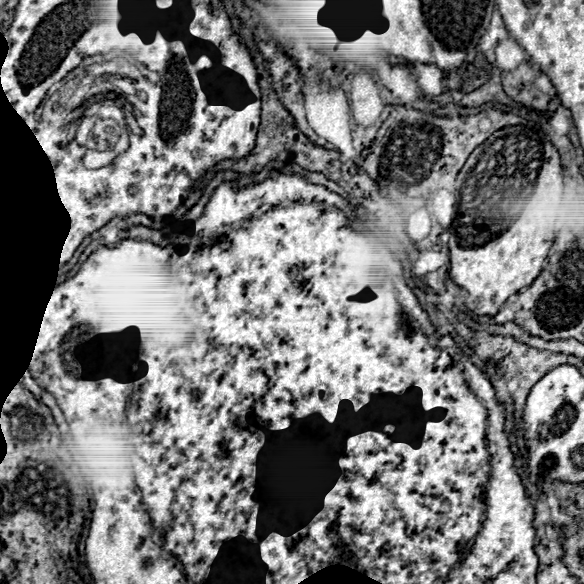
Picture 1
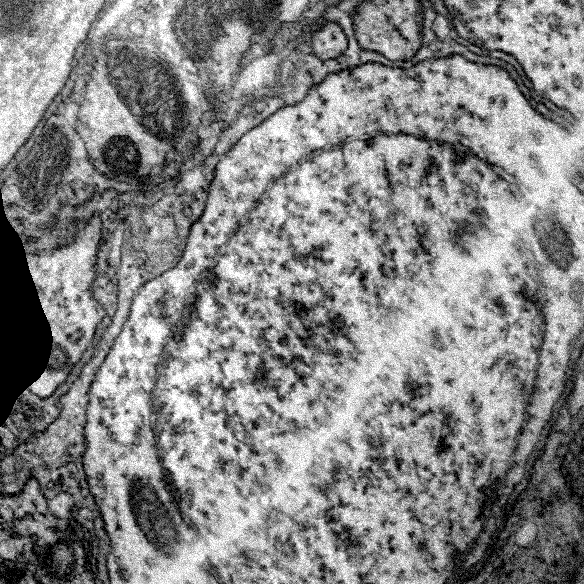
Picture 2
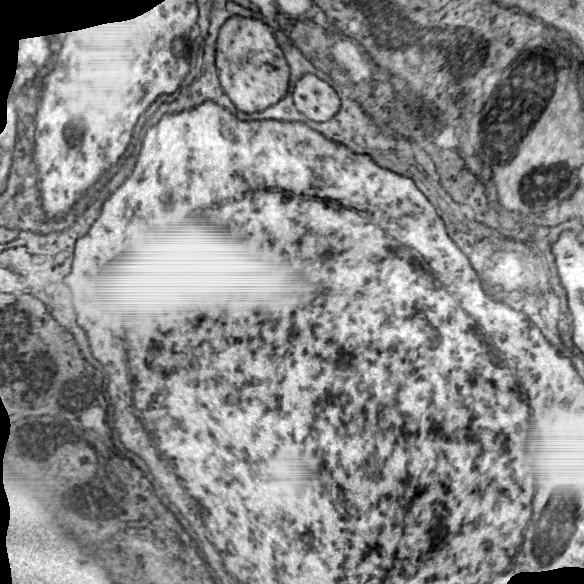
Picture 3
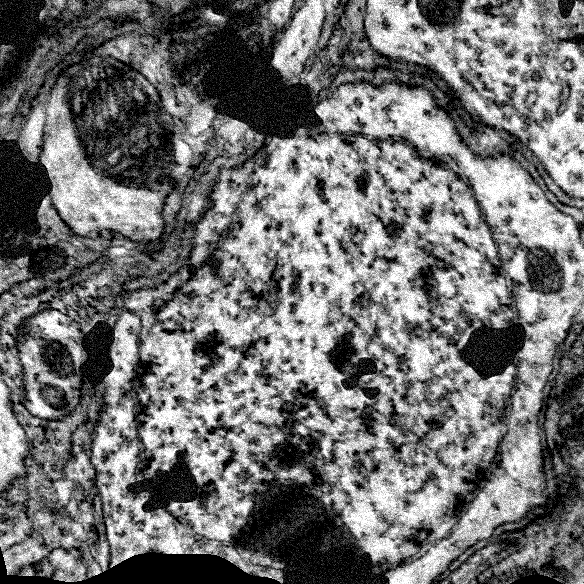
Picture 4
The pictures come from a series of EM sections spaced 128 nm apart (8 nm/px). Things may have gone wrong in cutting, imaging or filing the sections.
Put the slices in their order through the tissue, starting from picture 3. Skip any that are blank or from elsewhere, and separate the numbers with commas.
3, 2, 4, 1

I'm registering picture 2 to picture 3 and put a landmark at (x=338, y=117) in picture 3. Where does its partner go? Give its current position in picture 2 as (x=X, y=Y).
(x=305, y=55)

